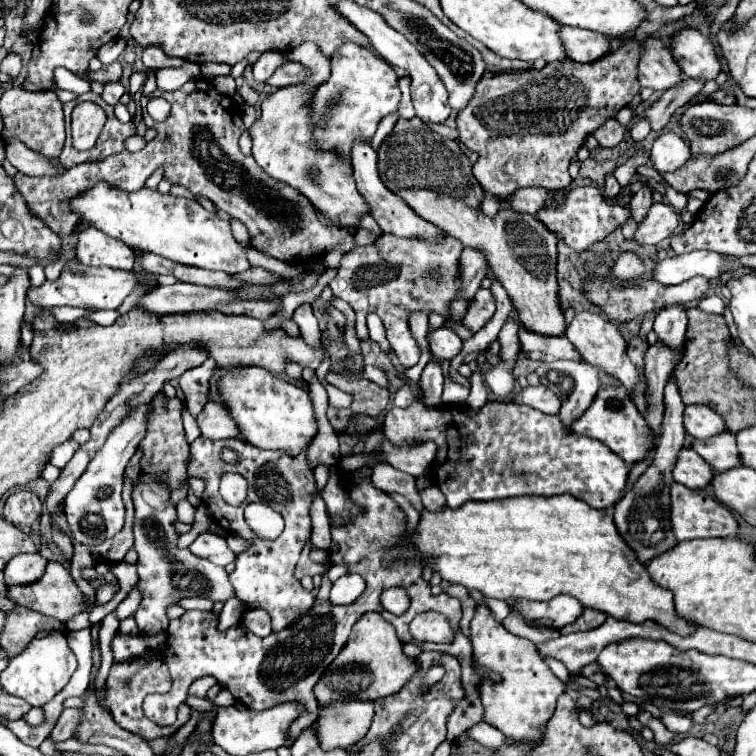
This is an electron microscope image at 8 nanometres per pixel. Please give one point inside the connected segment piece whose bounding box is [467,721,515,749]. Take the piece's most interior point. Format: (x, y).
(486, 734)

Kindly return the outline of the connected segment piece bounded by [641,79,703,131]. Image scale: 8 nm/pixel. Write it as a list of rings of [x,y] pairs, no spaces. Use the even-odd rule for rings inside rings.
[[[685,79],[685,83],[679,85],[679,89],[669,89],[667,93],[661,95],[661,99],[653,101],[653,103],[643,111],[641,117],[649,121],[649,125],[651,125],[653,131],[661,131],[661,129],[669,123],[671,115],[673,115],[679,107],[687,105],[701,89],[703,89],[703,81]]]

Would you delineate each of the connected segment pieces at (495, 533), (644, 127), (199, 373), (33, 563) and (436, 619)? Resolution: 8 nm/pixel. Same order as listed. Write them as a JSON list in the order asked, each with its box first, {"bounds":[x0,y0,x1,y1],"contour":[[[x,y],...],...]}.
[{"bounds":[413,495,695,637],"contour":[[[519,495],[501,501],[469,501],[459,511],[423,511],[419,531],[413,535],[413,543],[421,551],[423,563],[431,565],[433,571],[439,571],[445,581],[465,585],[467,589],[479,589],[485,597],[503,601],[515,597],[529,601],[551,601],[557,595],[571,595],[585,607],[597,609],[609,617],[635,623],[649,619],[681,637],[695,633],[695,623],[675,613],[673,593],[659,587],[651,579],[647,567],[617,533],[611,511],[591,509],[585,501],[579,501],[571,495]]]},{"bounds":[629,121,649,141],"contour":[[[641,121],[641,123],[635,123],[631,129],[629,129],[629,139],[631,141],[643,141],[647,135],[649,135],[649,125],[645,123],[645,121]]]},{"bounds":[179,357,217,413],"contour":[[[209,357],[201,367],[189,369],[187,373],[183,373],[179,377],[179,385],[185,393],[185,403],[187,403],[189,413],[199,413],[205,407],[205,403],[209,401],[207,399],[209,381],[211,381],[211,375],[213,375],[215,367],[217,367],[215,359]]]},{"bounds":[3,553,47,585],"contour":[[[21,553],[19,557],[13,557],[7,563],[7,569],[3,571],[5,583],[7,585],[31,585],[43,577],[45,567],[47,567],[47,559],[41,557],[39,553],[33,553],[33,555]]]},{"bounds":[411,613,451,643],"contour":[[[421,613],[411,621],[411,635],[417,641],[433,643],[451,643],[451,625],[441,613]]]}]

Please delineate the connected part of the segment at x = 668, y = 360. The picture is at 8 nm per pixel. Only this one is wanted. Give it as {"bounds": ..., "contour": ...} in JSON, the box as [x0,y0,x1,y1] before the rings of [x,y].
{"bounds":[645,341,683,433],"contour":[[[663,341],[649,345],[645,351],[645,373],[647,373],[647,389],[651,389],[651,401],[655,401],[655,409],[647,409],[645,417],[655,433],[661,431],[661,417],[663,417],[663,389],[667,379],[671,377],[675,365],[679,363],[683,353],[675,353]]]}

